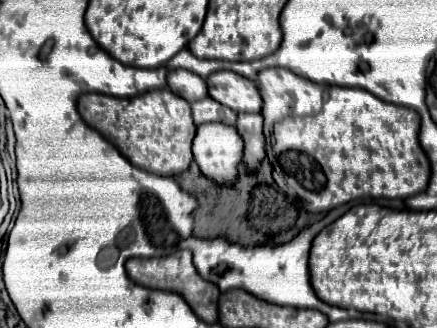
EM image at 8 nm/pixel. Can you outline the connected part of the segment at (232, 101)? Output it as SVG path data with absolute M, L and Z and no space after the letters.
M217 71L207 79L209 97L217 103L233 109L235 113L259 113L261 111L261 95L253 81L233 73L233 71Z

